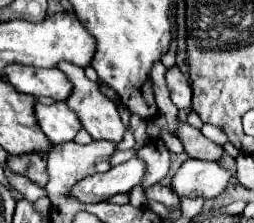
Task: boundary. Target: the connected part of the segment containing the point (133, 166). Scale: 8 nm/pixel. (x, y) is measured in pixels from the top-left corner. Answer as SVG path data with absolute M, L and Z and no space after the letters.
M135 157L127 163L111 167L105 173L93 173L81 179L77 185L73 185L69 195L83 203L99 203L111 195L127 193L131 187L139 185L143 171L145 171L145 163Z

